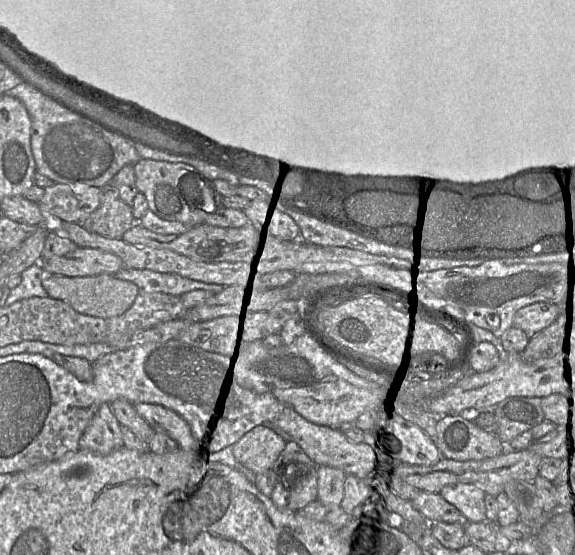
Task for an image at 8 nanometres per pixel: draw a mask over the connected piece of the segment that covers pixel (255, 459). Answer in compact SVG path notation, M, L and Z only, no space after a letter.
M258 425L234 445L235 458L255 474L273 467L287 442L272 429Z

